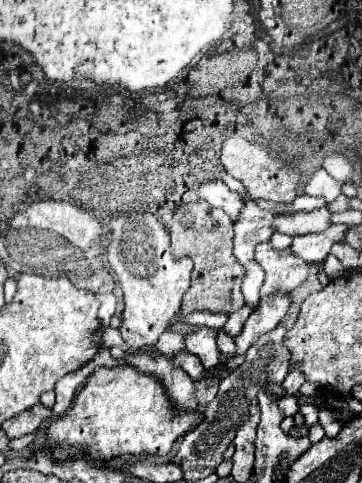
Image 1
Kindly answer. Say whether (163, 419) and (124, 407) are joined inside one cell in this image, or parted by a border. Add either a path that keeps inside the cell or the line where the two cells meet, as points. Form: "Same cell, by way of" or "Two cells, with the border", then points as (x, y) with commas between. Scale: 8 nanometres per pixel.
Same cell, by way of (144, 418)

